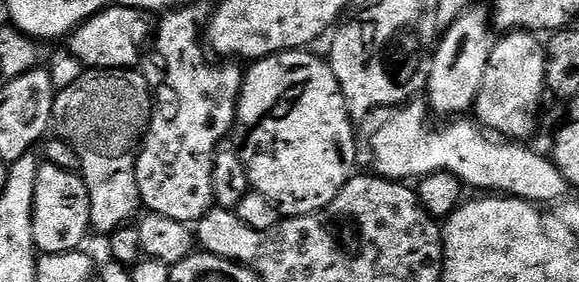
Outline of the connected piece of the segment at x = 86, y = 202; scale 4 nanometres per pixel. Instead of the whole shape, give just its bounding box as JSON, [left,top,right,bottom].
[33,162,91,255]

